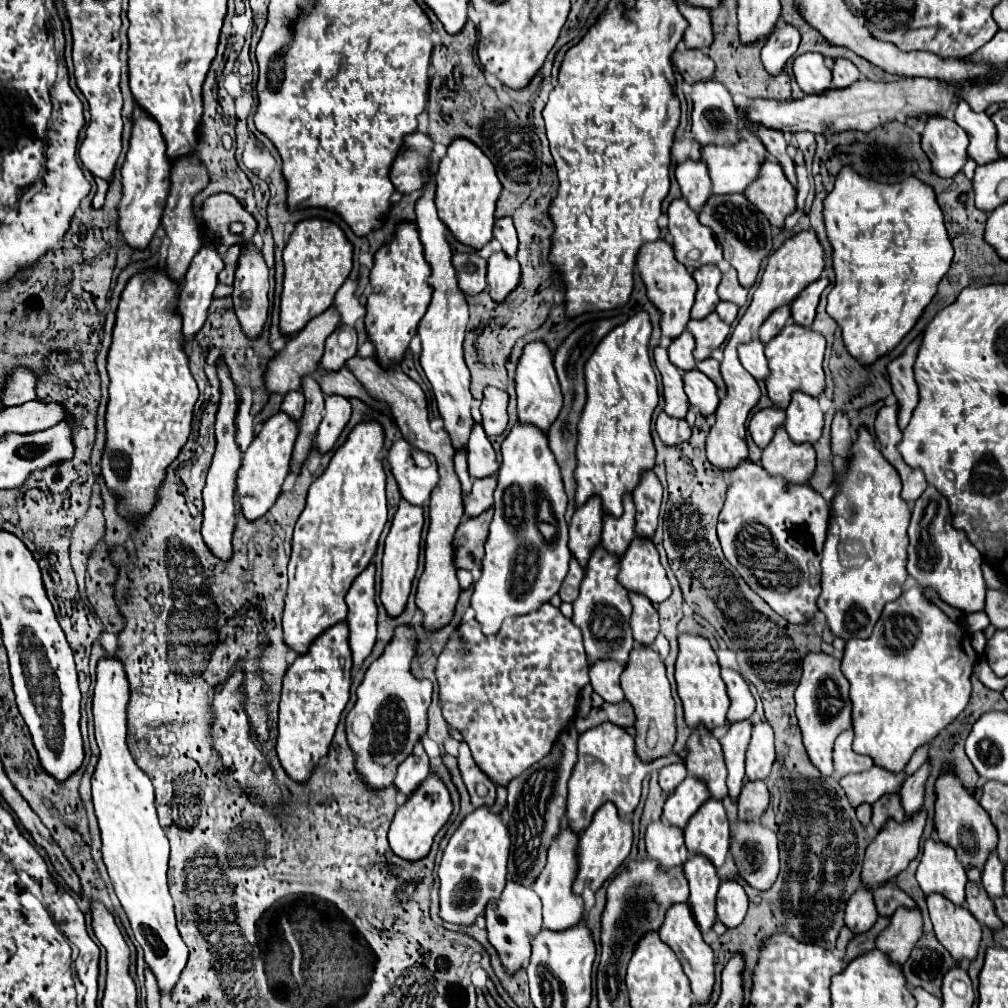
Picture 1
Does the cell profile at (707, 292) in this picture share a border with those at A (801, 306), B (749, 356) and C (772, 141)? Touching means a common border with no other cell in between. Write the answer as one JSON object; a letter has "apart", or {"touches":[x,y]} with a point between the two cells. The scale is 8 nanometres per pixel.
{"A":"apart","B":"apart","C":"apart"}

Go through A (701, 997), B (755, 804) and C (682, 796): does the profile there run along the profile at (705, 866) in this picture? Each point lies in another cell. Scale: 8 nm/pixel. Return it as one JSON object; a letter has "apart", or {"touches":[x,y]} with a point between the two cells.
{"A":{"touches":[694,919]},"B":"apart","C":"apart"}

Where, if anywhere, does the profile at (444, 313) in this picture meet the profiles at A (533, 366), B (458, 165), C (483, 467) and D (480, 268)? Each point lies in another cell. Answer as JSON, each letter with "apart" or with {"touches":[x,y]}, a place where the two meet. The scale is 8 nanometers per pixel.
{"A":"apart","B":{"touches":[435,205]},"C":{"touches":[469,437]},"D":{"touches":[456,277]}}

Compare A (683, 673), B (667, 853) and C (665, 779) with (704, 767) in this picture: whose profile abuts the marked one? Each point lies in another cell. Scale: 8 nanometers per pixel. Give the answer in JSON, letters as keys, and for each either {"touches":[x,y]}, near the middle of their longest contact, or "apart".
{"A":{"touches":[704,725]},"B":"apart","C":{"touches":[685,767]}}

